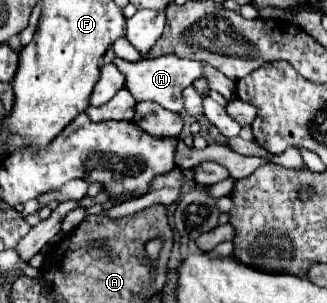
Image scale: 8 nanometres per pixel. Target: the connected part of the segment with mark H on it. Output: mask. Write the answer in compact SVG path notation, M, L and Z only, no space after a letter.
M161 55L157 59L141 59L137 63L115 59L113 63L121 69L121 73L127 79L125 89L135 93L135 97L139 97L139 101L155 101L175 113L183 111L183 89L187 85L191 85L191 81L195 81L203 71L203 63L187 61L187 59L171 57L171 55Z

